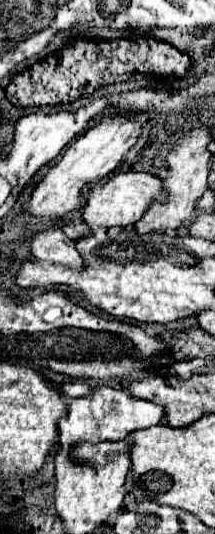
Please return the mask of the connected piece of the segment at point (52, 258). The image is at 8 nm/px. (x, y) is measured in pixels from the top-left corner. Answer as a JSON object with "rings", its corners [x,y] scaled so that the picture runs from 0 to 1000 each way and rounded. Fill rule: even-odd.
{"rings":[[[228,429],[163,440],[144,451],[144,474],[191,489],[228,489],[358,507],[395,504],[386,481],[349,466],[349,451],[330,451],[284,429]]]}

